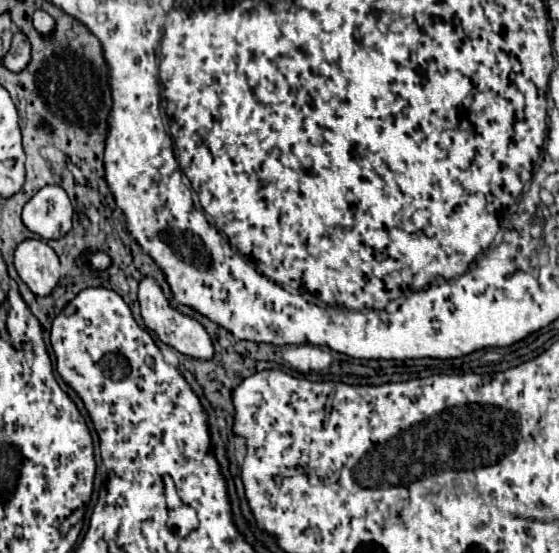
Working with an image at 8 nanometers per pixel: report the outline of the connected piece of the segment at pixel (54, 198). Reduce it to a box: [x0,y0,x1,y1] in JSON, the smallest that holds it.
[22,184,72,240]

